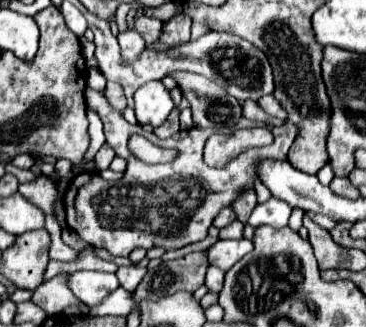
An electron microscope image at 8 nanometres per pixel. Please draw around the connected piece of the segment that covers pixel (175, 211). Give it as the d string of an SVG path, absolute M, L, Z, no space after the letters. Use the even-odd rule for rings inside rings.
M87 89L85 99L87 107L95 109L101 115L107 143L119 157L127 161L127 169L117 183L105 181L96 172L79 173L69 183L63 201L67 211L67 225L85 243L93 247L103 247L111 255L129 255L137 247L163 247L165 251L171 251L195 241L203 241L217 213L223 207L229 207L239 191L255 187L255 181L259 181L259 171L255 171L255 167L259 167L259 159L287 159L287 151L297 137L297 125L291 121L285 121L279 127L263 123L263 127L273 131L275 141L271 145L247 149L227 167L213 169L203 163L203 145L213 133L210 129L193 127L189 131L179 131L169 139L159 139L155 133L145 131L141 125L127 123L119 111L109 107L101 91ZM135 133L153 139L153 143L159 147L177 149L179 157L173 163L163 165L147 165L137 161L127 149L127 141Z

